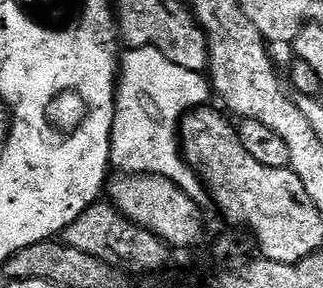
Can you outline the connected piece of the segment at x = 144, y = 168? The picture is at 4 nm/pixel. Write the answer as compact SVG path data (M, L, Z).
M151 46L127 49L120 58L118 81L114 92L114 119L110 137L111 167L123 174L155 174L161 178L171 178L187 196L195 200L201 199L201 194L204 194L202 180L180 153L178 128L183 114L207 105L211 101L209 98L212 98L212 87L199 71L172 64L172 60L164 56L164 52Z

